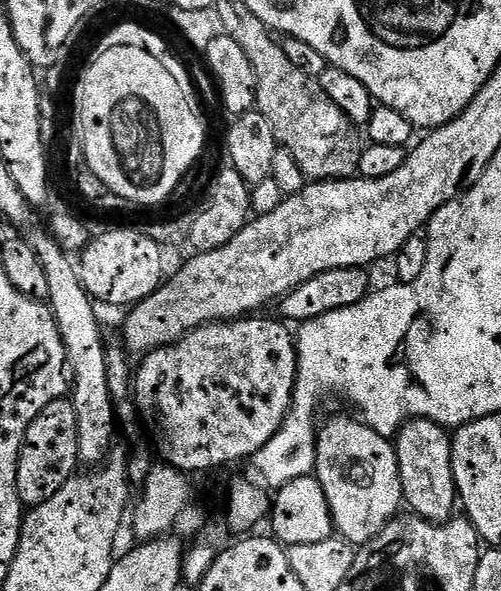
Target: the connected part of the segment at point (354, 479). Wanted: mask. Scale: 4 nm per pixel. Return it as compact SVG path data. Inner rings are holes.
M338 419L335 423L328 424L327 427L325 424L324 430L317 440L317 463L316 478L328 497L328 505L334 518L335 532L341 538L347 539L348 542L355 545L372 542L389 525L390 518L398 511L398 506L403 506L404 503L402 477L395 444L361 421L352 423L348 419Z

